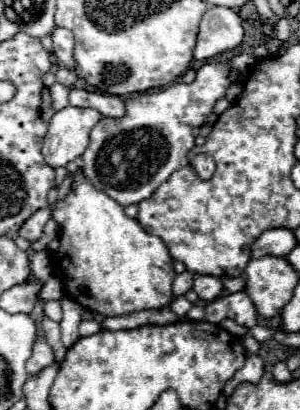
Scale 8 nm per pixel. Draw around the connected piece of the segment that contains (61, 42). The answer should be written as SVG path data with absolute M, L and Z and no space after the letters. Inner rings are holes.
M55 28L51 36L53 36L53 52L59 58L59 64L65 66L65 68L75 68L77 66L75 60L73 60L73 44L75 44L75 38L73 38L71 30Z

